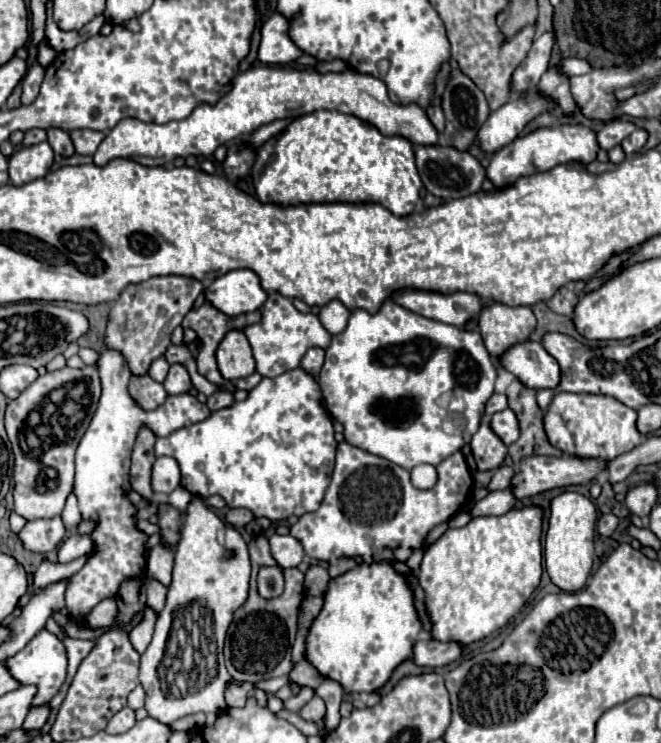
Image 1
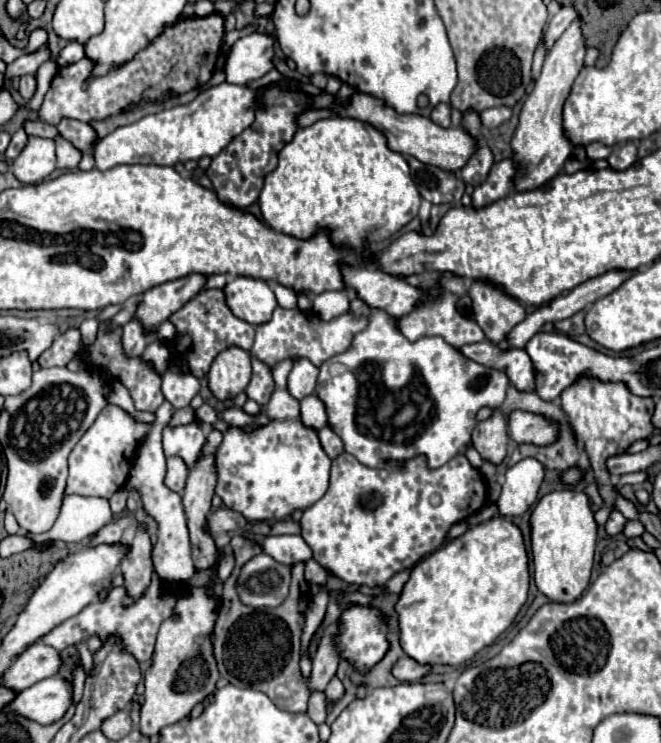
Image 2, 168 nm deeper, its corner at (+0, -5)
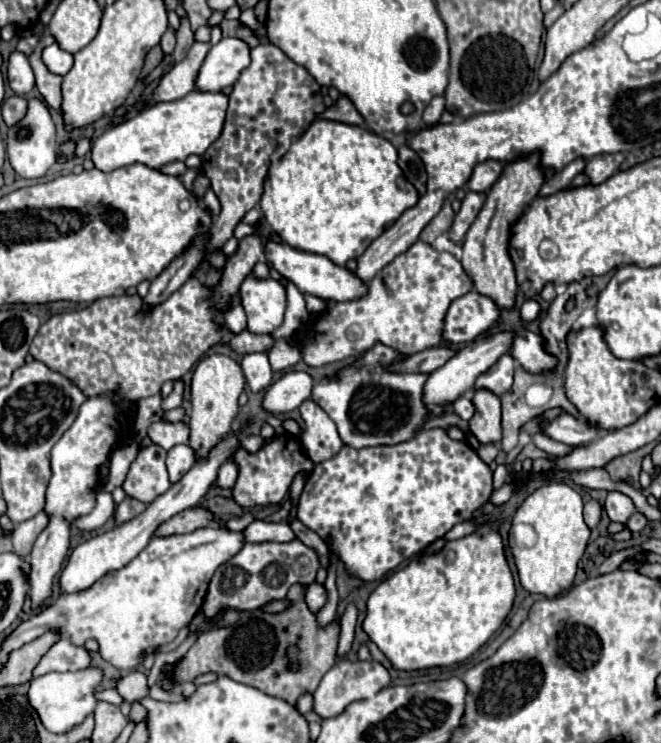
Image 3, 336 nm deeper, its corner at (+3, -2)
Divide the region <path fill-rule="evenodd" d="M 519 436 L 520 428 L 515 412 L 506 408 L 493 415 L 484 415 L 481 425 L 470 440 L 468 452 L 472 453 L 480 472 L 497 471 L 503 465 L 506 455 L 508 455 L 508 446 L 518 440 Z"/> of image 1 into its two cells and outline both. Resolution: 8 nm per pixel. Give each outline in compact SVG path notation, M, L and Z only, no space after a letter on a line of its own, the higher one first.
M510 408L490 415L490 426L491 429L493 429L493 433L495 433L507 447L518 440L520 436L518 420L515 417L515 412L510 410Z
M484 415L477 432L473 434L468 447L480 472L497 471L508 455L508 447L493 433L490 415Z

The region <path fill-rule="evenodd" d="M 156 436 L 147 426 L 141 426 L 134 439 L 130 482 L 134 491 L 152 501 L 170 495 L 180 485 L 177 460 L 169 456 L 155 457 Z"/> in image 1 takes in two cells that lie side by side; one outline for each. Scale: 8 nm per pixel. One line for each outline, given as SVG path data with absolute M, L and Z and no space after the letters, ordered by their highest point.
M141 426L134 439L131 456L130 482L132 488L149 501L156 498L151 489L152 466L156 460L154 454L156 439L155 434L147 426Z
M169 456L156 457L151 474L151 489L155 496L170 495L179 485L180 468L177 460Z

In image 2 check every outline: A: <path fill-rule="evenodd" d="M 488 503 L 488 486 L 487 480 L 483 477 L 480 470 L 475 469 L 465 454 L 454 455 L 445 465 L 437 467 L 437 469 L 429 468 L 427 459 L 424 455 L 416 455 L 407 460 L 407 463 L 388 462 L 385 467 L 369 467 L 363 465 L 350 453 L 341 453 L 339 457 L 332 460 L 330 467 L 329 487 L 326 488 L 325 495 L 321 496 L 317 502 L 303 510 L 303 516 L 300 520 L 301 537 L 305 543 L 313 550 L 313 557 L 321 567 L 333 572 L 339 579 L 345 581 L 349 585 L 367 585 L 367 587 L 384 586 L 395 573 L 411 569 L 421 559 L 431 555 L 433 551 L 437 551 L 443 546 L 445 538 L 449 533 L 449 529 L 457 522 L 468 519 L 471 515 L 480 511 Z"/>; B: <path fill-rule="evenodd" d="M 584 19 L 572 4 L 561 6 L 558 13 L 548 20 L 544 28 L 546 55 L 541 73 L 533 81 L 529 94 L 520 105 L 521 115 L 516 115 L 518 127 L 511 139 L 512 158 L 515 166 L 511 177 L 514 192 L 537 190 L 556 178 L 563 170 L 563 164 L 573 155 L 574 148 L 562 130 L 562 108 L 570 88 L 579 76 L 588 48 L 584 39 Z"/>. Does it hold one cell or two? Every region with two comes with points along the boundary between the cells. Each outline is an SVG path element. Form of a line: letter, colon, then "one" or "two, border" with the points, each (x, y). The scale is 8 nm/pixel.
A: one
B: two, border (579, 15), (562, 32), (547, 49)

